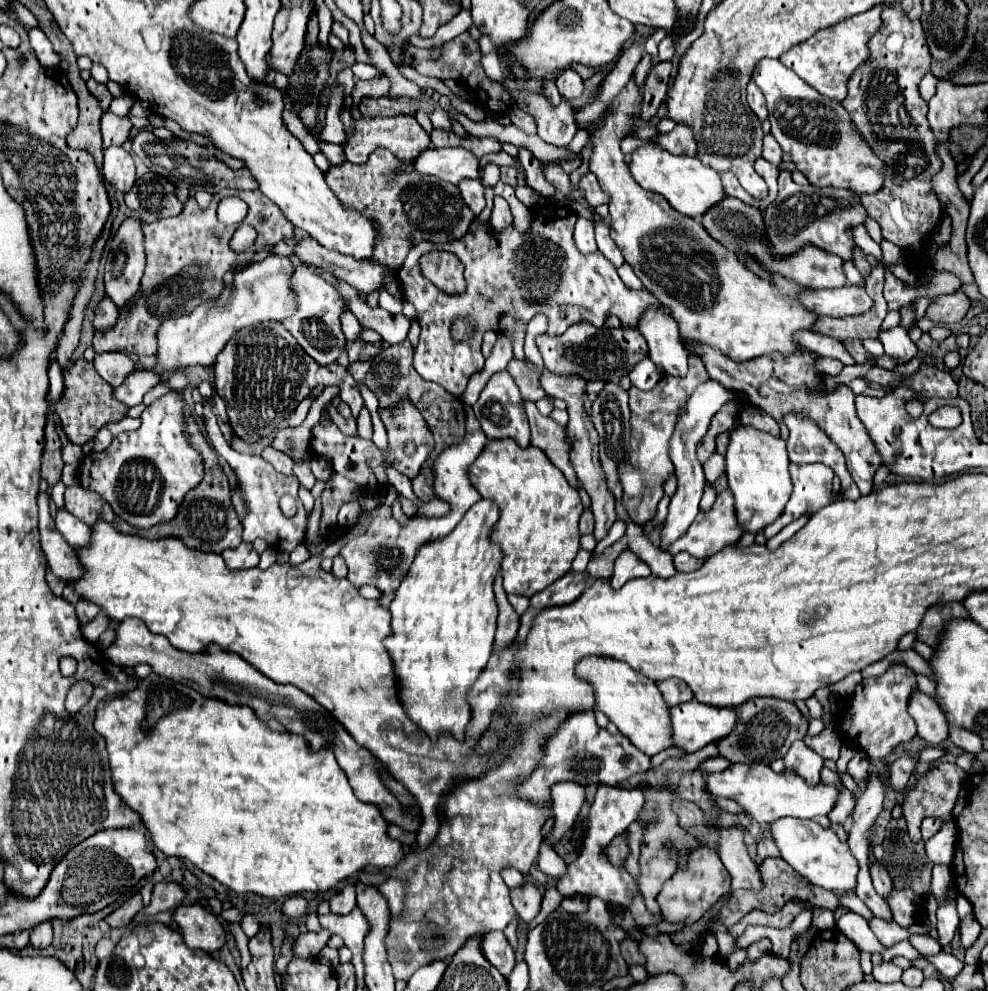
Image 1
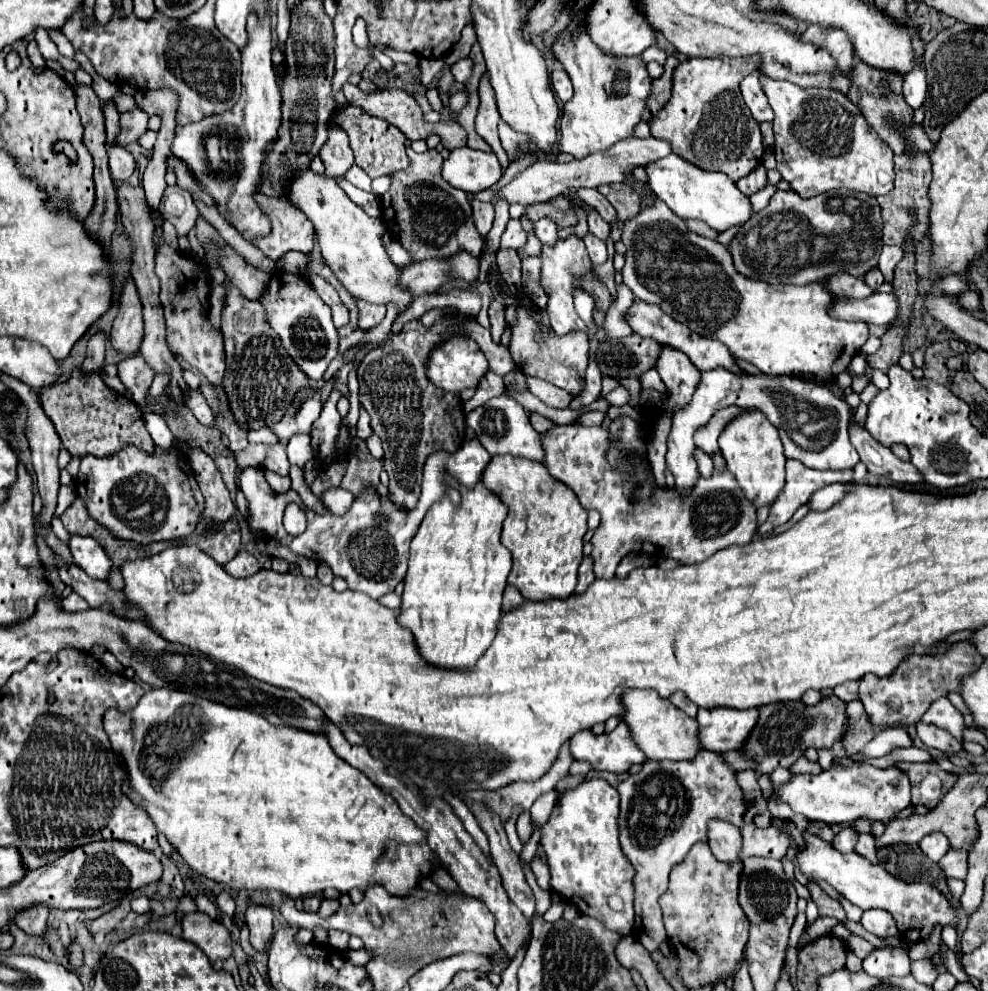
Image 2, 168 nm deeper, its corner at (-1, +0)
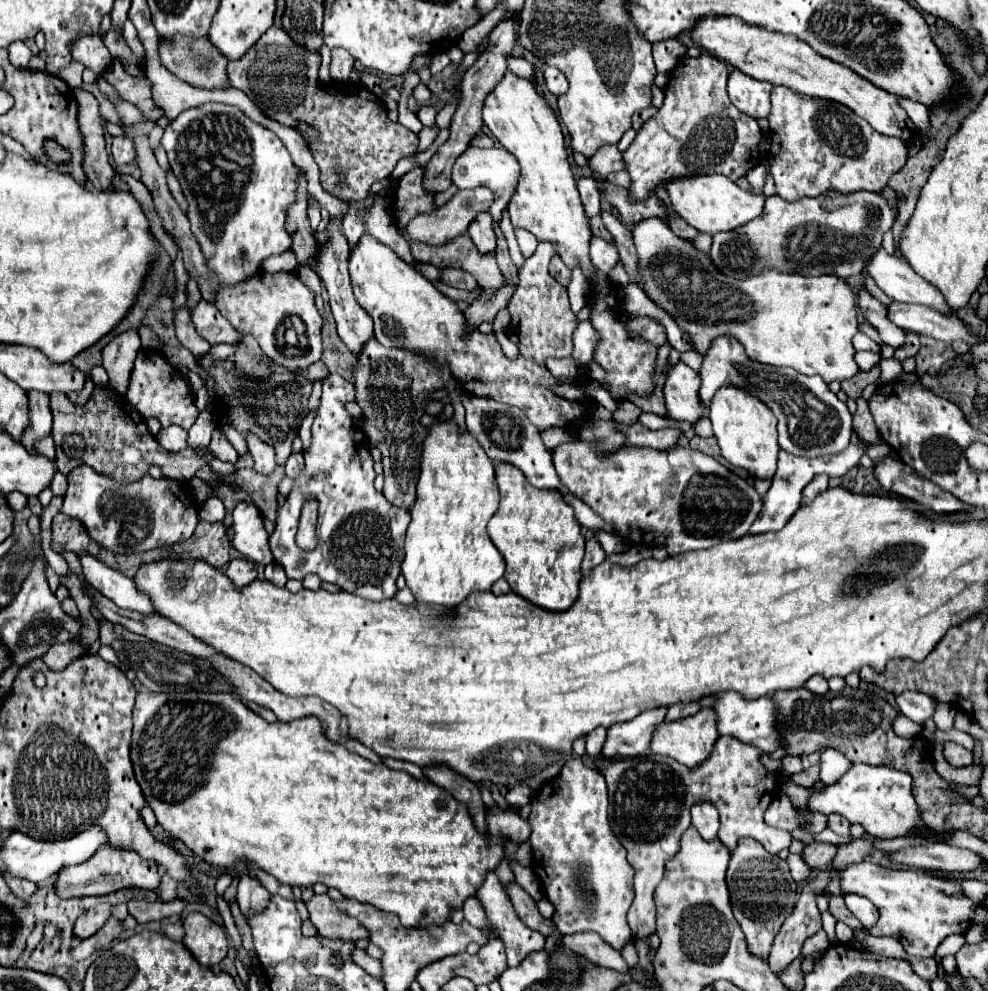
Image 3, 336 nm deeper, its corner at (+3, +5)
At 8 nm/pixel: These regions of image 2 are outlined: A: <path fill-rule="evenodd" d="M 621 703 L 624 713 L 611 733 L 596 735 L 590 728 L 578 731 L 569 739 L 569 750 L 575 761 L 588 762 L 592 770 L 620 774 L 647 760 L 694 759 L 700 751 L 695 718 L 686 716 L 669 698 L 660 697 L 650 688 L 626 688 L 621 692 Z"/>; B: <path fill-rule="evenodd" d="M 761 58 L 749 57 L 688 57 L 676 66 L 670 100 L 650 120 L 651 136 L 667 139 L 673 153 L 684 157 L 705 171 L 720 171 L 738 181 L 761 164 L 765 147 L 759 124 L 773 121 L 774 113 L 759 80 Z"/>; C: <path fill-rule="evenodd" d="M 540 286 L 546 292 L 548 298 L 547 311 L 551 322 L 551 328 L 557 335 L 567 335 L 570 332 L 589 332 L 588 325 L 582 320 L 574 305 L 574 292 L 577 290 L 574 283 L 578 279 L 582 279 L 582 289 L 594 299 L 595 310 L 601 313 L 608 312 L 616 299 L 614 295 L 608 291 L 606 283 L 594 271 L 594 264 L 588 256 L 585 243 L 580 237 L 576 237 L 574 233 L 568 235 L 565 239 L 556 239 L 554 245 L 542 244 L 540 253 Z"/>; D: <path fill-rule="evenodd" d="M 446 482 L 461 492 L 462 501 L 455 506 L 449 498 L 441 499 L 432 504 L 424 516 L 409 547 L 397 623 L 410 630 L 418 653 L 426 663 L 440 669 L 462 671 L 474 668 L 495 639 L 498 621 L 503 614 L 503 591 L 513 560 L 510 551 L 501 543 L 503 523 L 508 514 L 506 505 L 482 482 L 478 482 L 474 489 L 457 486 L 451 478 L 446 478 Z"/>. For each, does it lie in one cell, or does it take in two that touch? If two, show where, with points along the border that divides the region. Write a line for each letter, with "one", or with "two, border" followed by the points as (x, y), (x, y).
A: two, border (621, 721), (625, 723), (633, 742), (647, 759)
B: two, border (757, 73), (750, 73), (739, 84), (739, 90), (751, 115), (759, 123)
C: one
D: one

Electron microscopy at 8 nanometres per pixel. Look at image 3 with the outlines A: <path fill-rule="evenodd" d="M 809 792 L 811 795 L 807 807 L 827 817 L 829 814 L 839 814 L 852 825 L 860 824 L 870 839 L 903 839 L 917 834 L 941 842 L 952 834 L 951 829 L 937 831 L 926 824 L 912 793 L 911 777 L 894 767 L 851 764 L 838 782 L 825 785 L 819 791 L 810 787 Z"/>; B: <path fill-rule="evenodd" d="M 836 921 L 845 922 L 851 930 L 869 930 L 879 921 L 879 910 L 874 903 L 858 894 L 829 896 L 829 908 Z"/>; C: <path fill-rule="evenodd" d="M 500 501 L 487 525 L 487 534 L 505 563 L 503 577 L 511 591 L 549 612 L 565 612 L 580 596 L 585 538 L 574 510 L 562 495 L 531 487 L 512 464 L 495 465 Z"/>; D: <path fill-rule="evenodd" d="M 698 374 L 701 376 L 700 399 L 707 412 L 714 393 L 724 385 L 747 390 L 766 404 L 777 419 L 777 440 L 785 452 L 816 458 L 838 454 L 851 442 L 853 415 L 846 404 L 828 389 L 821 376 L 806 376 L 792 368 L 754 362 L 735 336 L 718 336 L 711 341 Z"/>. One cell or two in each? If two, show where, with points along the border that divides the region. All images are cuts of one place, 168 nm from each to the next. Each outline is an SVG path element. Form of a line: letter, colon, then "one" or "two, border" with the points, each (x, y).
A: one
B: two, border (843, 896), (847, 909), (864, 927)
C: one
D: one

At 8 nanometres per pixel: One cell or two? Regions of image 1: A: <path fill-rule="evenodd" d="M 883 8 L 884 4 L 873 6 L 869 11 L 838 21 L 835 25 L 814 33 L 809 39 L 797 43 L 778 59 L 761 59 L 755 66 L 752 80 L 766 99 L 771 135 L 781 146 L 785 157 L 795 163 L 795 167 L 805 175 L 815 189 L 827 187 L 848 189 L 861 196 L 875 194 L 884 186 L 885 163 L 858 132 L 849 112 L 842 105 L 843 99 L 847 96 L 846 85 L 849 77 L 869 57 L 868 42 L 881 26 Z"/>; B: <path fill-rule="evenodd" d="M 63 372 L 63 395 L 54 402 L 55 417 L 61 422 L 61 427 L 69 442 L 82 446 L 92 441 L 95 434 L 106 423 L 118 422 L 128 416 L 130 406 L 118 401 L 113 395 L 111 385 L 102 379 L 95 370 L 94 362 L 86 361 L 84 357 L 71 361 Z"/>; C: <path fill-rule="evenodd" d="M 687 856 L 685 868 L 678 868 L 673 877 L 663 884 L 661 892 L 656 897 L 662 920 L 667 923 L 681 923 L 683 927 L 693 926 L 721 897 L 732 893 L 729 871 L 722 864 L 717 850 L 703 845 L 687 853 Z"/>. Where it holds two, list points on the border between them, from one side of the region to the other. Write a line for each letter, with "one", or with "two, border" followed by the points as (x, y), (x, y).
A: two, border (777, 60), (780, 60), (813, 89), (841, 102)
B: one
C: one

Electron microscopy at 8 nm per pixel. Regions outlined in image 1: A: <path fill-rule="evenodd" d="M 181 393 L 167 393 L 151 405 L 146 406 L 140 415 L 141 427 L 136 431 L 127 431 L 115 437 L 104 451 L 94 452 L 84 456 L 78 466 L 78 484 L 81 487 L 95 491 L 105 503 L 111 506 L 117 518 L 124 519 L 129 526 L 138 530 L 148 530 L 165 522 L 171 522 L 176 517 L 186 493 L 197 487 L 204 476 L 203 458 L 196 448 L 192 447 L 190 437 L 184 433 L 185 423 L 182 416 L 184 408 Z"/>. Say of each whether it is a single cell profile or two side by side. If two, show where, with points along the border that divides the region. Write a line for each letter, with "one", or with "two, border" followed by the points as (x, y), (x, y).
A: one

